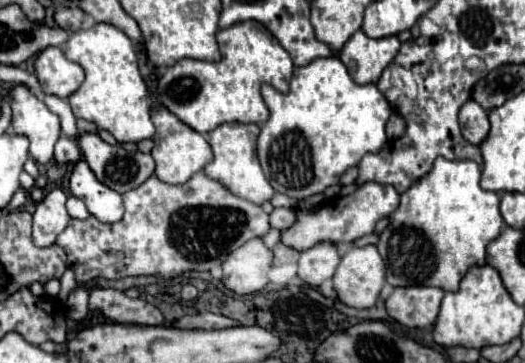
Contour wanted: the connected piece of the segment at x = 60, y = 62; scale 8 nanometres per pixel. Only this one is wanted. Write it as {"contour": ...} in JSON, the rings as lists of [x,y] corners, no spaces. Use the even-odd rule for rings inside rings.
{"contour":[[[48,47],[36,57],[36,75],[46,95],[56,97],[70,97],[84,81],[84,69],[68,61],[60,47]]]}

